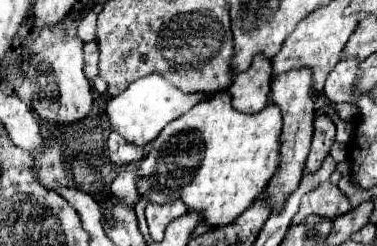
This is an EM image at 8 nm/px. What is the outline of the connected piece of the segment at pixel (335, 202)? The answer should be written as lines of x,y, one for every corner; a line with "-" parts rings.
328,180
321,183
314,192
308,192
302,198
302,204
300,204
292,224
294,226
302,224
308,216
320,216
320,218
334,220
336,216
346,214
349,208
349,200
343,196
337,185

